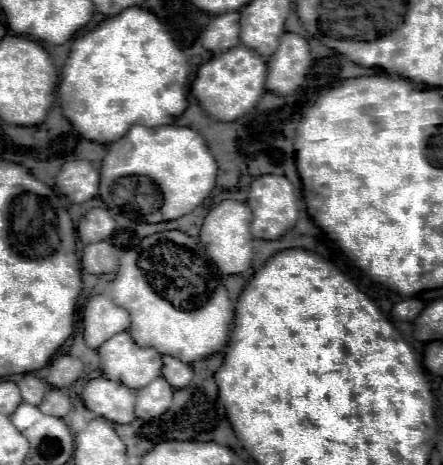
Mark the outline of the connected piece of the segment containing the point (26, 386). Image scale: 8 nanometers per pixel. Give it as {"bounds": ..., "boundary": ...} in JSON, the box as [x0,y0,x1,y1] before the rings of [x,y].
{"bounds":[18,374,50,406],"boundary":[[[24,374],[22,380],[18,382],[18,388],[22,392],[24,402],[38,406],[42,402],[42,398],[46,396],[46,392],[50,390],[50,384],[42,382],[40,378],[36,378],[34,374]]]}

